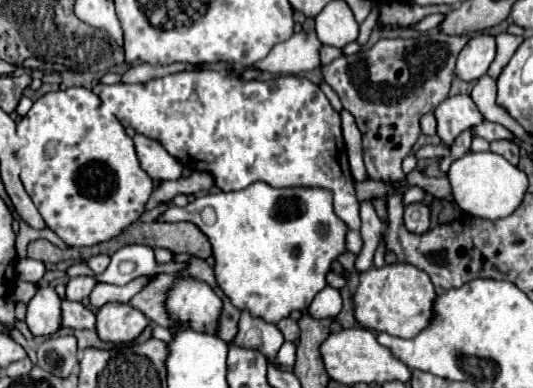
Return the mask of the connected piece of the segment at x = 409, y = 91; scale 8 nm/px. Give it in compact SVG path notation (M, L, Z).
M431 30L421 34L419 38L409 38L409 40L383 38L367 50L359 50L353 56L339 56L333 62L321 66L323 80L337 92L343 108L355 116L355 122L363 134L363 160L365 160L369 178L389 180L389 182L401 182L405 178L401 170L401 160L407 154L411 154L413 144L421 134L419 118L431 112L439 102L447 98L457 54L469 40L471 40L469 34L449 36L449 34L443 34L441 30Z

